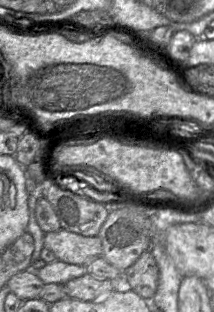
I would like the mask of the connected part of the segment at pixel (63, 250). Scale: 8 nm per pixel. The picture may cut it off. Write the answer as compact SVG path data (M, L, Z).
M62 228L45 233L44 246L54 253L57 260L68 264L83 265L87 260L102 256L99 236L86 237Z

